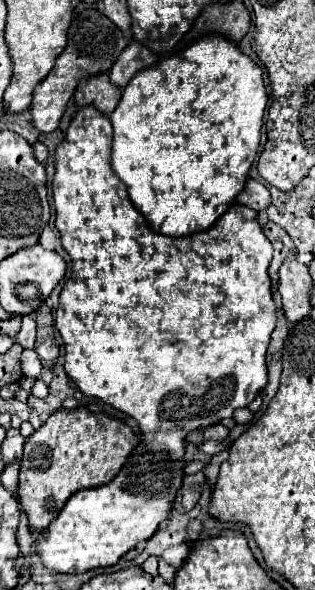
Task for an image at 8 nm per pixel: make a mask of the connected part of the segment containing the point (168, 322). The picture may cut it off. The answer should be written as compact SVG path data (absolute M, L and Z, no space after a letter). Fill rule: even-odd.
M83 107L77 111L73 117L65 141L57 147L55 151L55 177L53 177L53 201L55 201L55 211L57 219L55 225L61 233L61 245L69 253L73 267L71 267L71 277L65 283L65 289L61 293L61 301L57 307L57 329L63 337L65 345L65 373L77 383L79 391L87 397L97 397L111 407L123 411L125 415L133 417L139 423L141 429L141 441L137 449L129 455L121 471L115 475L115 479L107 485L93 487L93 489L81 489L77 491L59 517L51 523L49 531L37 535L37 551L41 561L45 563L47 569L55 573L85 573L89 569L99 569L99 567L111 567L115 565L129 549L133 549L139 541L151 539L151 535L157 531L157 527L169 519L171 505L183 485L185 477L185 437L191 431L197 429L207 429L211 425L217 425L221 419L233 417L233 411L239 407L247 407L257 393L267 385L267 365L265 365L265 353L267 345L271 339L271 333L277 325L277 307L271 295L271 279L269 279L269 263L273 257L273 247L269 239L263 233L263 227L259 223L259 215L251 211L249 207L243 205L233 205L211 229L203 233L195 233L191 237L183 239L173 239L165 235L157 235L153 229L149 229L149 223L145 217L133 207L129 201L127 189L121 179L111 169L111 143L113 143L113 127L111 121L99 113L93 111L93 107Z

